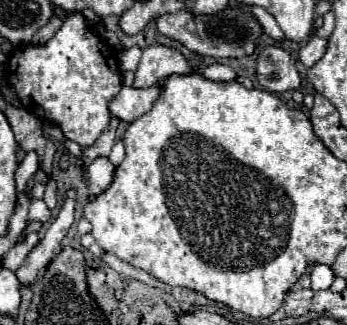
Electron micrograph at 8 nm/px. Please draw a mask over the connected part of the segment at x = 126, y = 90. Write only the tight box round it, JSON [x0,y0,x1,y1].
[111,85,161,123]

